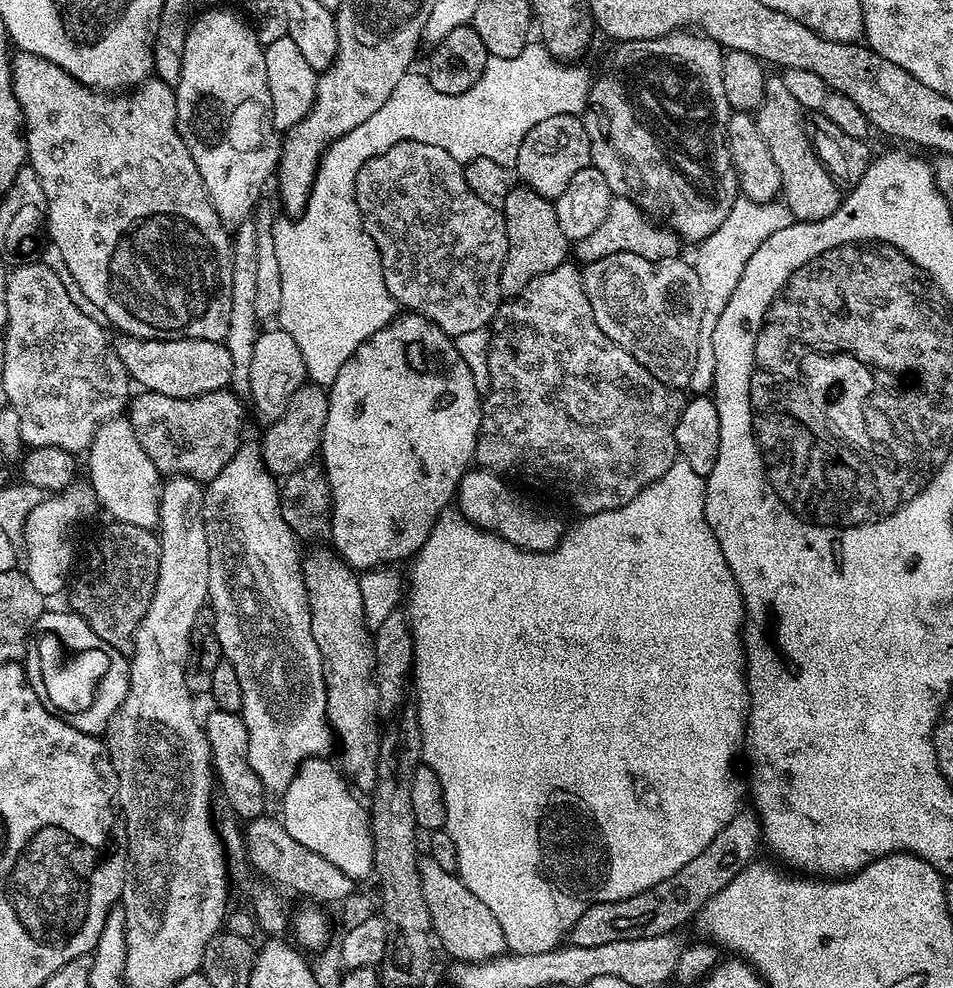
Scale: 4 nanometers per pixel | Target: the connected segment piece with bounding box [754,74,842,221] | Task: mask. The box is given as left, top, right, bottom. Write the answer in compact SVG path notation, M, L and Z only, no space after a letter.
M769 75L764 81L764 97L755 113L756 125L770 149L770 155L778 165L778 174L782 174L783 203L792 211L797 221L821 220L834 210L838 210L842 199L842 188L826 170L826 166L816 157L810 138L806 138L804 117L806 109L786 90L783 75Z

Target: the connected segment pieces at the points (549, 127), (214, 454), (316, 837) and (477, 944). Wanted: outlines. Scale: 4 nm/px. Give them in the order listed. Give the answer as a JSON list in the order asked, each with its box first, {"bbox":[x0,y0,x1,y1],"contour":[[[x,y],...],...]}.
[{"bbox":[514,114,591,202],"contour":[[[554,114],[554,118],[538,122],[538,126],[534,126],[534,130],[530,130],[526,138],[522,138],[514,172],[520,175],[519,183],[523,187],[532,188],[554,202],[562,194],[562,190],[570,186],[570,178],[574,178],[578,170],[589,167],[591,162],[590,134],[586,134],[583,119],[570,114]]]},{"bbox":[126,390,244,482],"contour":[[[147,390],[133,395],[126,419],[134,426],[142,450],[165,477],[188,476],[207,482],[214,479],[240,449],[244,432],[244,404],[235,391],[211,392],[194,398],[170,398]]]},{"bbox":[279,756,373,882],"contour":[[[314,756],[300,763],[290,786],[282,793],[284,805],[279,815],[290,838],[302,842],[302,846],[326,858],[326,862],[338,866],[338,870],[342,870],[342,874],[349,876],[353,882],[360,882],[373,875],[370,812],[365,805],[364,808],[360,805],[361,797],[350,787],[343,771],[330,761],[323,756]]]},{"bbox":[420,854,506,964],"contour":[[[430,854],[421,855],[420,858],[420,877],[422,878],[422,898],[426,898],[426,906],[430,910],[432,919],[432,930],[435,939],[449,952],[453,961],[463,964],[480,964],[483,960],[492,960],[495,956],[503,956],[506,952],[502,926],[498,926],[498,918],[490,914],[490,906],[470,894],[470,890],[460,881],[459,875],[450,870],[442,870],[438,862]]]}]

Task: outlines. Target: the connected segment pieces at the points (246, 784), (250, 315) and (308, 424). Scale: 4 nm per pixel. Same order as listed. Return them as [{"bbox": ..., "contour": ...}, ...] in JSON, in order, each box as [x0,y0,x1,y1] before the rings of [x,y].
[{"bbox":[202,707,270,821],"contour":[[[218,707],[211,709],[208,717],[203,717],[202,727],[204,737],[208,739],[210,754],[212,755],[212,771],[218,781],[218,788],[224,791],[228,804],[237,812],[235,815],[241,821],[257,820],[265,815],[264,808],[270,800],[269,793],[264,791],[258,774],[250,766],[248,757],[248,735],[246,734],[246,722],[241,718],[239,712],[227,712]]]},{"bbox":[222,222,258,394],"contour":[[[251,222],[238,226],[232,236],[232,281],[230,282],[230,322],[226,330],[226,338],[222,343],[230,352],[232,363],[231,387],[237,393],[244,394],[248,390],[250,378],[250,358],[254,358],[254,342],[258,335],[258,321],[254,314],[256,305],[257,283],[255,256],[258,250],[258,234]]]},{"bbox":[259,383,327,478],"contour":[[[304,383],[290,400],[290,406],[286,406],[286,414],[271,421],[264,432],[264,441],[259,441],[260,457],[273,476],[283,478],[297,472],[302,465],[313,463],[320,451],[327,413],[327,391],[319,384]]]}]

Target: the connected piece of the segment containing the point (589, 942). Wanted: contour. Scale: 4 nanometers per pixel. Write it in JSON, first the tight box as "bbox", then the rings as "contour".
{"bbox":[570,811,762,947],"contour":[[[737,811],[736,817],[714,834],[710,846],[706,846],[698,858],[690,858],[682,870],[670,874],[666,882],[658,882],[658,886],[650,886],[650,890],[642,890],[642,894],[618,902],[598,902],[582,910],[582,918],[578,918],[570,933],[571,947],[607,946],[610,942],[666,936],[680,930],[676,928],[682,927],[687,920],[695,921],[706,902],[710,902],[718,890],[726,890],[730,881],[738,878],[743,868],[757,859],[756,847],[762,844],[760,817],[755,811],[744,811]]]}

